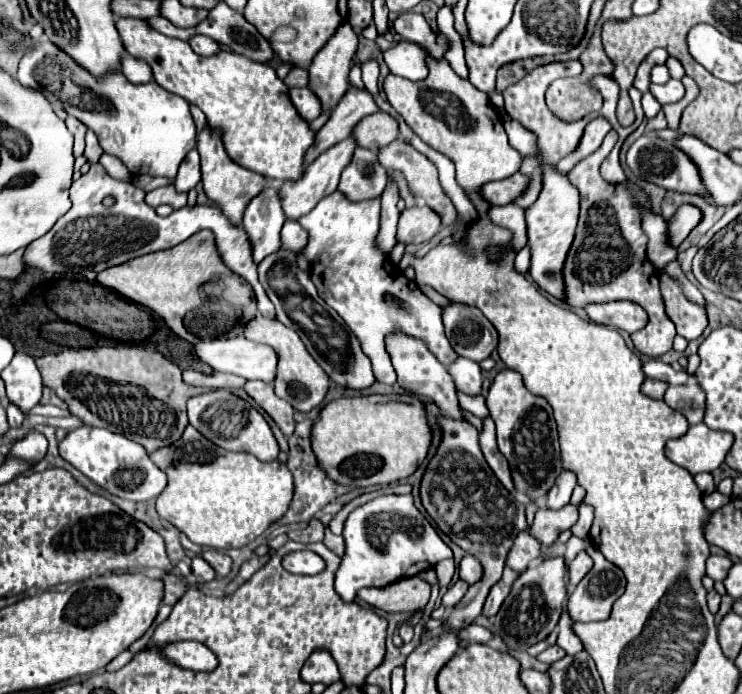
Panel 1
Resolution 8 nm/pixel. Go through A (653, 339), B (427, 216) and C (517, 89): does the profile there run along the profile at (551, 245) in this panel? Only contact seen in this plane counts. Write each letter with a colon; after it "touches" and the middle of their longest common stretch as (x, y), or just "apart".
A: touches (574, 233)
B: apart
C: touches (549, 162)

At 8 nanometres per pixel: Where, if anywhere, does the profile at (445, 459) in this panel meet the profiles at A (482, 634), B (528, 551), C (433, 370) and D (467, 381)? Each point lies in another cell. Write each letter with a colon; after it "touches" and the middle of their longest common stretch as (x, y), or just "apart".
A: touches (465, 627)
B: touches (513, 542)
C: touches (453, 419)
D: apart

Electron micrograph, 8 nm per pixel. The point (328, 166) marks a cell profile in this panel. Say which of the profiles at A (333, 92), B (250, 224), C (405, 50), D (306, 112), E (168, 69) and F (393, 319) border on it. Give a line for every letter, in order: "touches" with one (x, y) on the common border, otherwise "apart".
A: apart
B: touches (281, 204)
C: apart
D: apart
E: touches (296, 179)
F: touches (315, 204)

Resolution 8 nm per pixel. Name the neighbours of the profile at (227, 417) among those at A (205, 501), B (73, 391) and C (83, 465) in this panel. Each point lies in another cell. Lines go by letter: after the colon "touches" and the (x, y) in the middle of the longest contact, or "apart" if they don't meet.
A: touches (230, 449)
B: touches (187, 402)
C: apart

